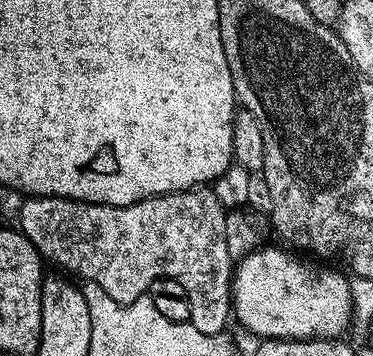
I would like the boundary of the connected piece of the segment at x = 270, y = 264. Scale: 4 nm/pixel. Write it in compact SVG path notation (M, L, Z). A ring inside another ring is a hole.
M257 247L235 265L232 273L232 313L236 320L256 338L266 340L330 340L343 337L348 323L353 323L352 286L349 277L335 272L332 268L323 268L323 263L311 259L299 260L287 247Z

